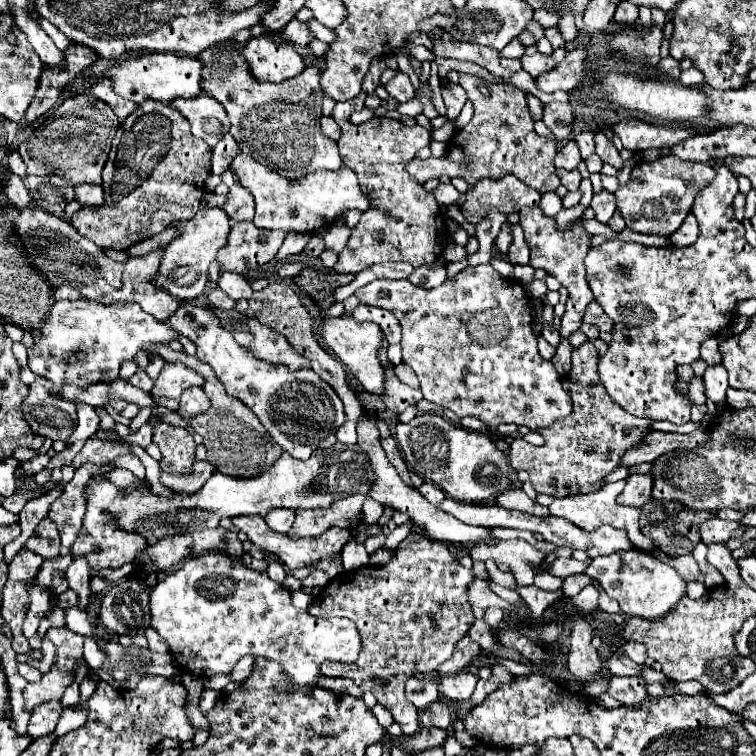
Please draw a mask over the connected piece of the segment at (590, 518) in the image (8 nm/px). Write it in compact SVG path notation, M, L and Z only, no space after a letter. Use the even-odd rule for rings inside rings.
M618 480L618 482L614 482L614 484L606 484L604 490L598 490L598 492L592 492L592 494L576 494L576 496L572 496L572 498L554 500L554 502L550 504L550 514L552 514L552 516L566 518L566 520L574 522L576 526L580 526L582 530L596 530L596 528L602 526L602 524L610 524L610 526L614 526L614 528L624 528L624 530L628 532L630 542L632 542L636 548L640 548L640 550L644 550L644 552L650 552L650 550L654 548L654 542L652 542L650 538L646 538L646 536L640 532L640 524L638 524L638 520L640 520L640 508L620 506L620 504L616 502L616 498L618 498L618 494L622 492L624 484L626 484L624 480Z

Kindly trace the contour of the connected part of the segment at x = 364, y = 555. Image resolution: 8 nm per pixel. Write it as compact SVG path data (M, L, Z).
M354 540L344 546L342 558L344 558L344 568L346 570L356 570L356 568L368 566L368 552L364 550L364 544L354 542Z

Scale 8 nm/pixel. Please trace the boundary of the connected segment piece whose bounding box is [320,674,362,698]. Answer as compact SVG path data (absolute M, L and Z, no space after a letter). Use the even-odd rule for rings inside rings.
M320 674L320 686L334 692L350 692L356 698L362 698L362 690L350 678L326 678Z

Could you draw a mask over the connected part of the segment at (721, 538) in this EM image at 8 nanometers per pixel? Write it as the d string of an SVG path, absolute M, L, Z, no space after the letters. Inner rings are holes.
M712 518L708 522L704 522L704 526L700 526L700 536L704 544L718 544L718 542L726 542L734 536L734 530L738 530L740 524L738 522L728 522L728 520L720 520L720 518Z

